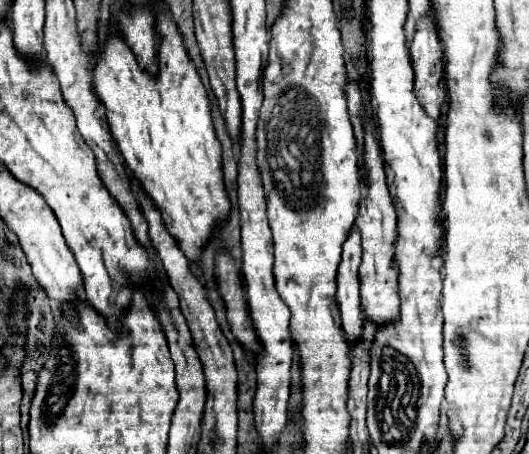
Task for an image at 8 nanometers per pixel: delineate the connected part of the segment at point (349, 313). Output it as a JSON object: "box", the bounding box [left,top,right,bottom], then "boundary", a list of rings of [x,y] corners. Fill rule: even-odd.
{"box":[337,231,363,343],"boundary":[[[351,231],[343,245],[343,261],[337,275],[337,303],[341,309],[343,331],[351,343],[363,339],[363,311],[359,299],[359,265],[361,265],[361,237]]]}

